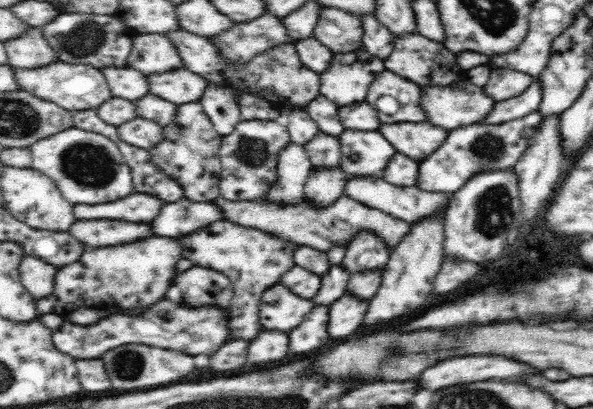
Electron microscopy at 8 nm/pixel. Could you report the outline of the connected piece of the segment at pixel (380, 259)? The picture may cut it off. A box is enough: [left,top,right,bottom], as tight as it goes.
[341,230,389,274]

